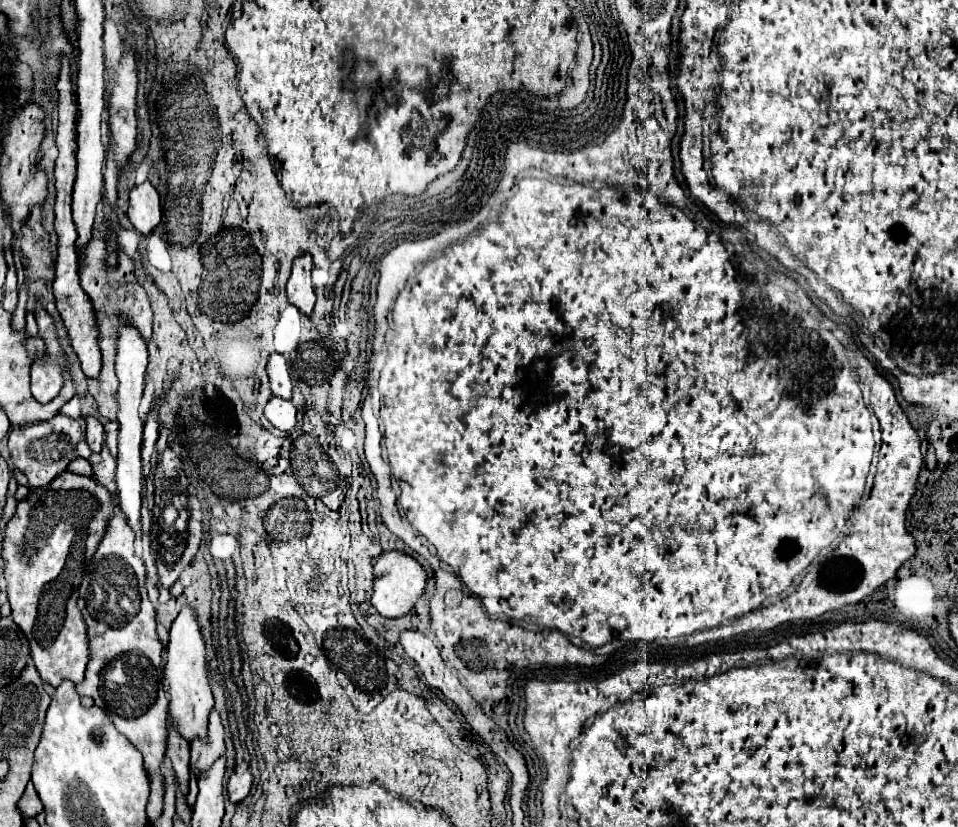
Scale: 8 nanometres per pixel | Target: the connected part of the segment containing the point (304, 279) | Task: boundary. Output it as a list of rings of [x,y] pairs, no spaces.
[[[303,254],[295,260],[291,278],[287,282],[289,302],[307,316],[315,308],[315,288],[311,284],[311,270],[313,270],[313,258],[309,254]]]

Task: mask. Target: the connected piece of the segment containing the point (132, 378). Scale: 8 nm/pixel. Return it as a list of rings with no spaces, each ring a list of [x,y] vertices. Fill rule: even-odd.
[[[131,326],[119,328],[119,344],[117,344],[117,360],[115,372],[119,378],[119,454],[117,454],[117,500],[119,508],[123,510],[129,526],[133,528],[135,536],[141,538],[141,490],[143,490],[143,460],[141,460],[141,442],[143,442],[143,422],[139,418],[139,402],[143,396],[145,386],[145,370],[147,370],[147,344],[139,336],[139,332]]]

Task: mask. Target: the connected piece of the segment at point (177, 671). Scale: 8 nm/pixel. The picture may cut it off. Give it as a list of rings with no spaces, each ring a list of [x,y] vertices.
[[[185,606],[175,618],[169,632],[169,660],[165,666],[165,678],[169,682],[169,718],[183,738],[207,740],[207,716],[213,708],[211,684],[207,678],[207,646],[201,634],[197,614],[191,606]]]

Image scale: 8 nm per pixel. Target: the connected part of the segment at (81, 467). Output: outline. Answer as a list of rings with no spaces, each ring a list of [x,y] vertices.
[[[75,458],[69,466],[67,466],[69,472],[75,472],[75,474],[81,474],[84,476],[91,476],[92,467],[90,462],[85,458]]]

